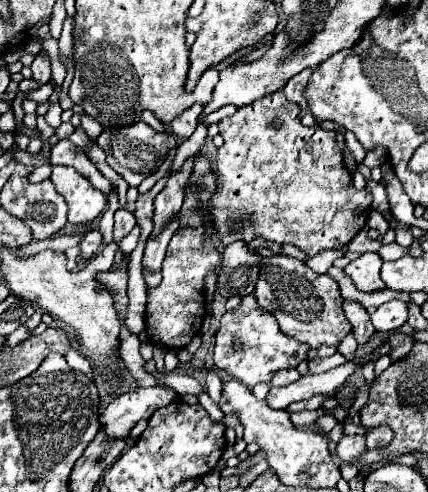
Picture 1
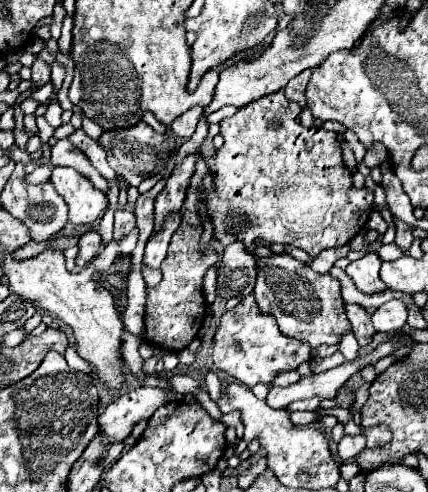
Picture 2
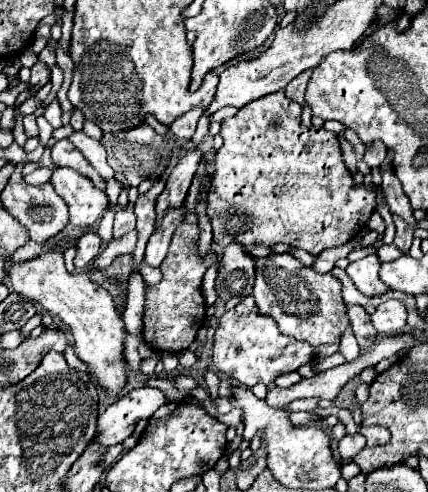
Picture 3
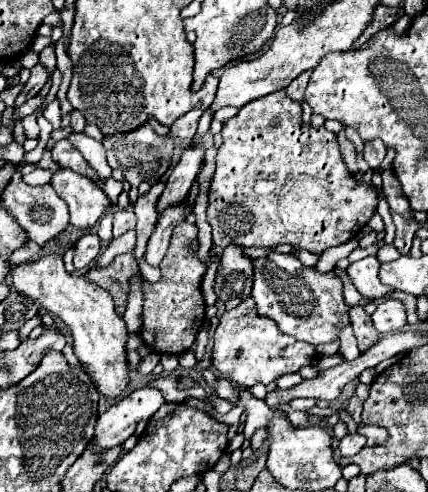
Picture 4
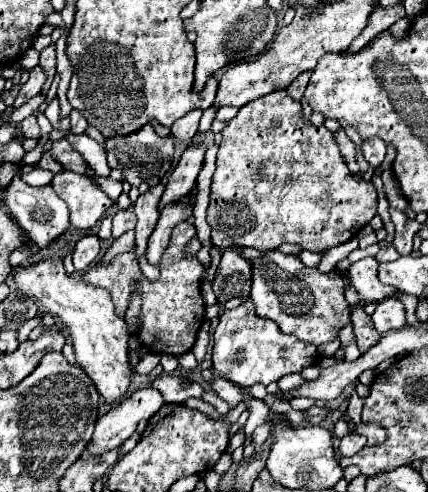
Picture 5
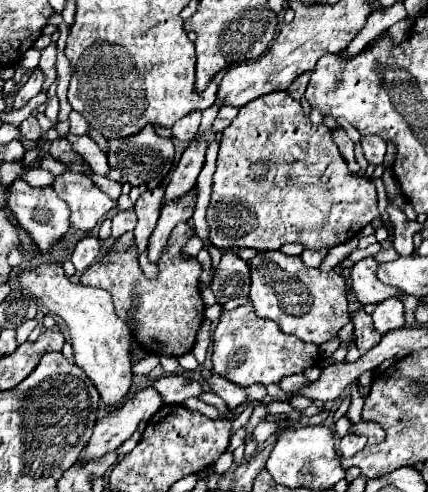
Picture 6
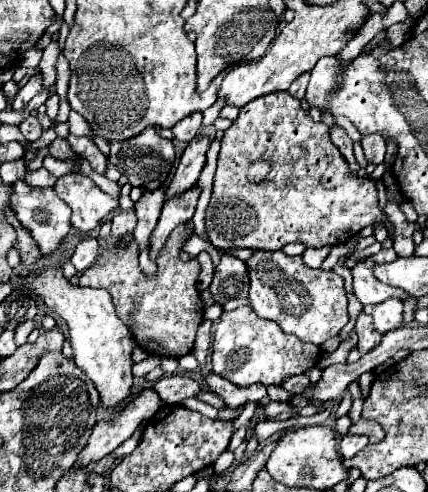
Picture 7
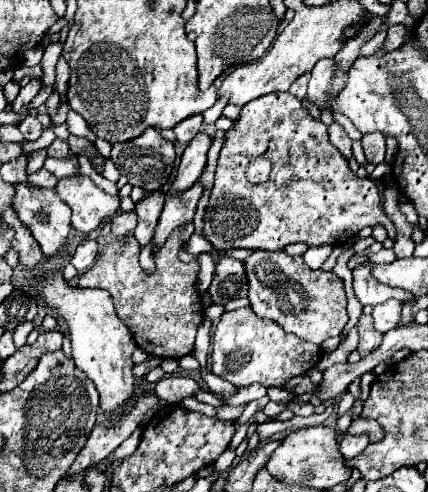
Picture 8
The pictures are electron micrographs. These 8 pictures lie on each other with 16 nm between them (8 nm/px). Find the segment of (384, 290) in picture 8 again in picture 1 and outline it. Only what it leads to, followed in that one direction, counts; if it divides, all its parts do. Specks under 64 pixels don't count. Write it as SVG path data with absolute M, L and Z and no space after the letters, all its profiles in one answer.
M368 252L368 254L360 256L358 260L352 260L344 268L344 272L352 278L352 282L356 284L358 290L380 292L386 288L380 280L380 266L382 266L382 258L376 252Z

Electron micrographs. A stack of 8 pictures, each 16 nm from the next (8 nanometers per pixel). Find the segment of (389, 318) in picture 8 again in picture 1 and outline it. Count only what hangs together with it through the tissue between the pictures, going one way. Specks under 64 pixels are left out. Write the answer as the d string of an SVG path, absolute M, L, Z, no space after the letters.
M390 300L374 312L372 322L378 332L392 334L394 330L406 324L406 316L408 316L408 304L402 300Z

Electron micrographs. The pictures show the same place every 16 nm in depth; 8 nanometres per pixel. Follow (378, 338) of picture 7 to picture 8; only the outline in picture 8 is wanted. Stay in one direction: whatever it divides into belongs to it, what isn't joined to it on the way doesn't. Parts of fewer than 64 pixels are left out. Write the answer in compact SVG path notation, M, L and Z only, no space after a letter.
M360 316L358 320L358 328L360 328L360 344L358 344L358 352L362 356L368 356L372 350L376 350L382 344L382 334L376 332L374 324L372 324L372 316Z

